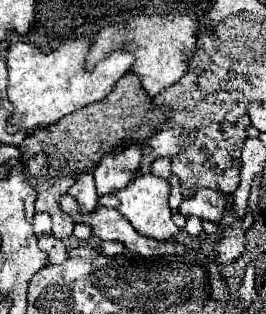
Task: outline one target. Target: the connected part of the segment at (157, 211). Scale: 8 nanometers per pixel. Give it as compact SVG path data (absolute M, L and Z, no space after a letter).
M152 173L140 175L136 181L132 181L126 189L116 191L118 199L120 199L120 215L124 219L128 219L132 223L132 227L148 237L154 237L158 241L170 241L174 235L178 235L178 227L172 221L172 213L168 207L168 193L170 193L170 185L166 179L156 177Z

